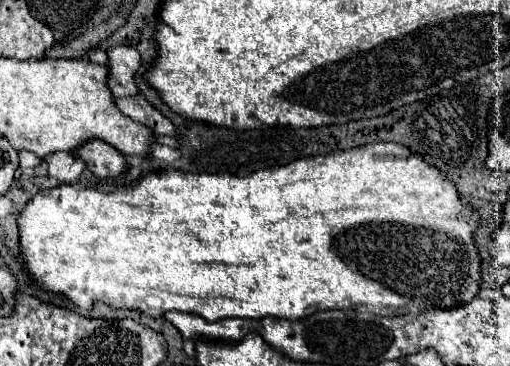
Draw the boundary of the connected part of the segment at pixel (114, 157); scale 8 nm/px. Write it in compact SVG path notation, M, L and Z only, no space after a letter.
M99 141L85 143L85 147L77 151L77 157L85 161L87 169L97 179L117 179L129 169L127 159L115 147L109 147L107 143L99 143Z

